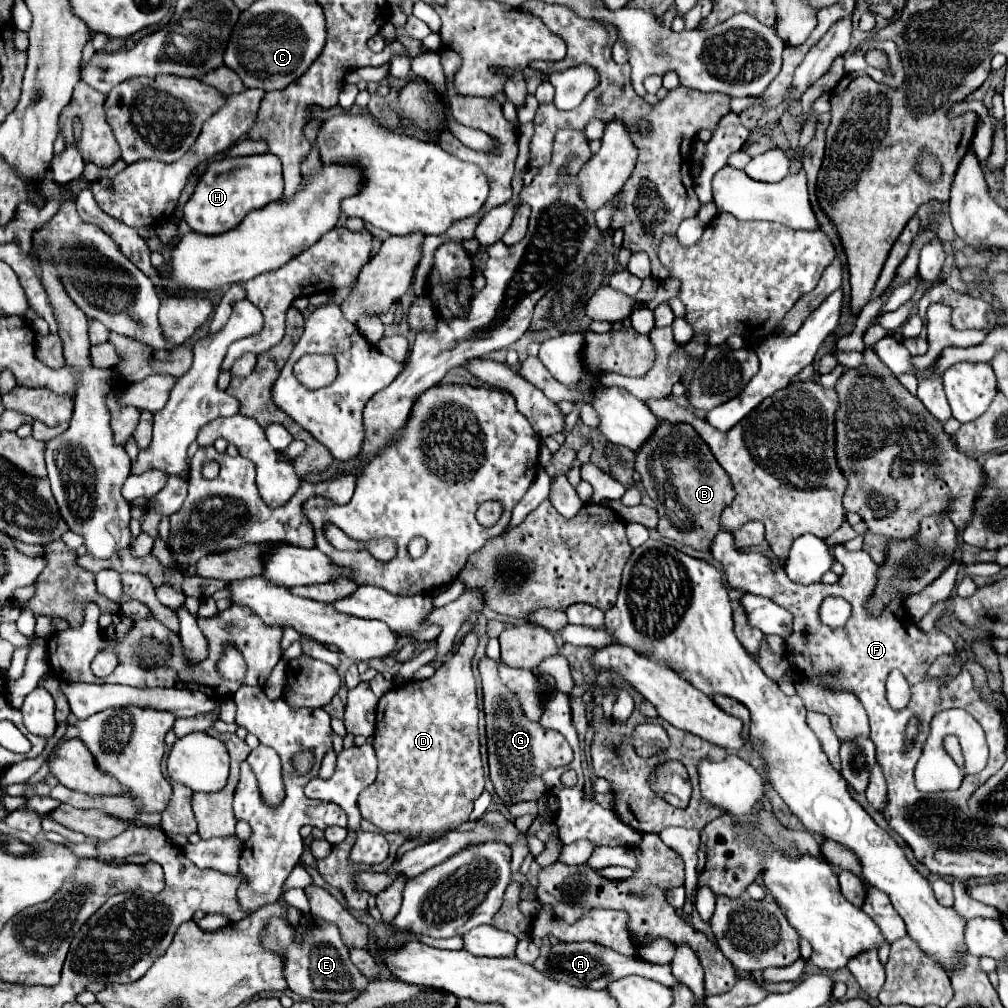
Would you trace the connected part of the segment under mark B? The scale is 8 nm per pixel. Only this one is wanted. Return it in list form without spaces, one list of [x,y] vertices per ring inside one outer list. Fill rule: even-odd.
[[[660,420],[654,434],[636,452],[634,470],[640,474],[642,486],[646,488],[648,496],[656,502],[656,510],[660,514],[658,532],[664,538],[692,546],[696,550],[708,550],[714,534],[720,530],[720,512],[734,500],[734,490],[728,474],[718,464],[708,444],[696,434],[696,430],[690,424],[670,424]]]

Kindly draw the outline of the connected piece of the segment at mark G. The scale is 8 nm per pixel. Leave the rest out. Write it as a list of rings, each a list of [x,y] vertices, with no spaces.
[[[484,656],[478,664],[484,690],[484,712],[486,712],[486,736],[488,736],[488,762],[490,780],[494,792],[502,804],[516,804],[524,800],[538,800],[546,794],[546,784],[542,774],[550,768],[566,766],[572,762],[572,748],[566,744],[564,736],[556,730],[542,728],[540,722],[530,720],[516,694],[500,680],[498,660]]]

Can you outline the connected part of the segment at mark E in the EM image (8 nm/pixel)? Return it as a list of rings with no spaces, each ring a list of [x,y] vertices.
[[[272,918],[268,930],[264,930],[262,938],[264,946],[274,952],[284,952],[286,956],[286,982],[288,988],[308,1000],[332,1002],[332,1004],[350,1004],[362,990],[368,986],[368,978],[352,964],[350,952],[340,940],[340,932],[334,924],[314,922],[314,928],[306,932],[302,946],[294,942],[294,926],[290,926],[282,918]]]

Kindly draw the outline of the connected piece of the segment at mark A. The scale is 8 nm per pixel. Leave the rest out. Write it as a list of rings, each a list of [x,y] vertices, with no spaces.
[[[594,942],[544,944],[544,946],[540,946],[540,954],[532,962],[532,966],[556,982],[566,982],[576,988],[592,988],[592,990],[602,990],[610,980],[616,980],[616,978],[628,976],[628,974],[638,974],[638,976],[656,980],[664,986],[674,986],[678,982],[670,972],[670,964],[650,964],[650,962],[642,960],[640,956],[628,958],[628,956],[614,952],[612,948],[606,948],[606,946],[600,946]]]

